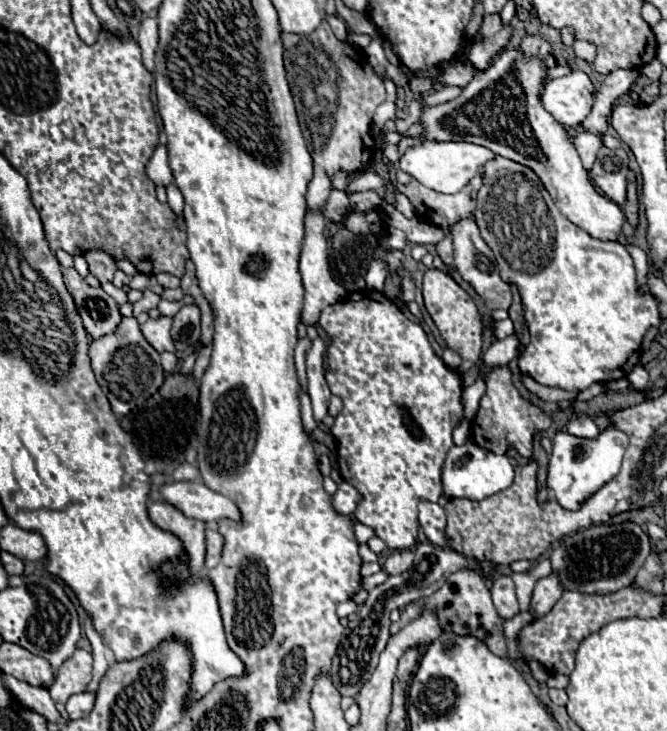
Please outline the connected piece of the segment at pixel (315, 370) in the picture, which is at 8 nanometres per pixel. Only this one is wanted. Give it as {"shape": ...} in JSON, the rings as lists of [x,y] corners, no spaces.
{"shape":[[[316,338],[312,348],[308,350],[308,358],[306,358],[308,394],[312,398],[312,410],[314,410],[316,422],[322,422],[328,416],[328,402],[330,402],[330,396],[332,396],[332,392],[326,384],[326,378],[324,378],[324,368],[322,368],[324,350],[326,350],[324,340]]]}

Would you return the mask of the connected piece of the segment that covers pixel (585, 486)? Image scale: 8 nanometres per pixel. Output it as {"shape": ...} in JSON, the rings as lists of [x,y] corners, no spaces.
{"shape":[[[606,428],[596,440],[576,438],[568,432],[558,432],[554,438],[554,450],[548,464],[546,486],[552,490],[554,500],[566,510],[578,510],[582,502],[596,494],[606,482],[610,482],[622,464],[622,456],[628,446],[628,436],[616,428]]]}

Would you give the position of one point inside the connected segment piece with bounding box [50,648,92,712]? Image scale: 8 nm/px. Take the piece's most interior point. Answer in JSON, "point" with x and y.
{"point":[74,675]}

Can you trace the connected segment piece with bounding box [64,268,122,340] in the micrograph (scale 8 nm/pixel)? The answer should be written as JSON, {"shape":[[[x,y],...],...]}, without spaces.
{"shape":[[[74,268],[64,270],[64,282],[74,296],[78,312],[84,320],[86,332],[96,340],[112,334],[122,320],[118,304],[102,288],[92,288]]]}

